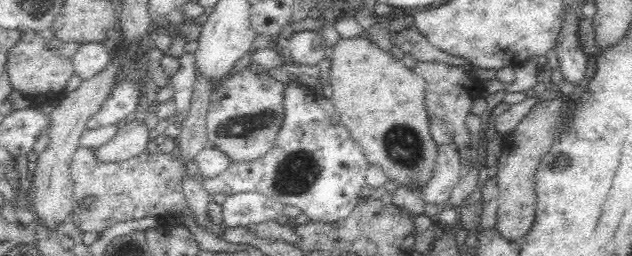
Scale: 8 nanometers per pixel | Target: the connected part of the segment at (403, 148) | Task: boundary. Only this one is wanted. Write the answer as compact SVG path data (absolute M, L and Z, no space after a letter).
M370 37L341 38L331 49L328 81L332 87L332 102L339 115L339 122L351 133L352 139L370 164L382 168L397 187L423 191L435 174L438 145L431 135L429 113L425 106L426 82L413 68L405 67L388 51L383 51Z

